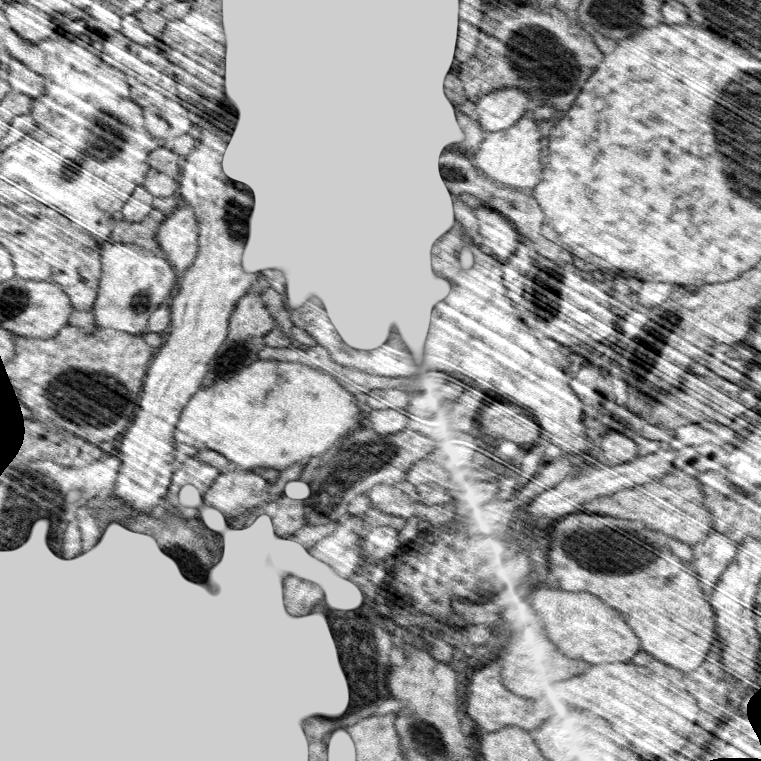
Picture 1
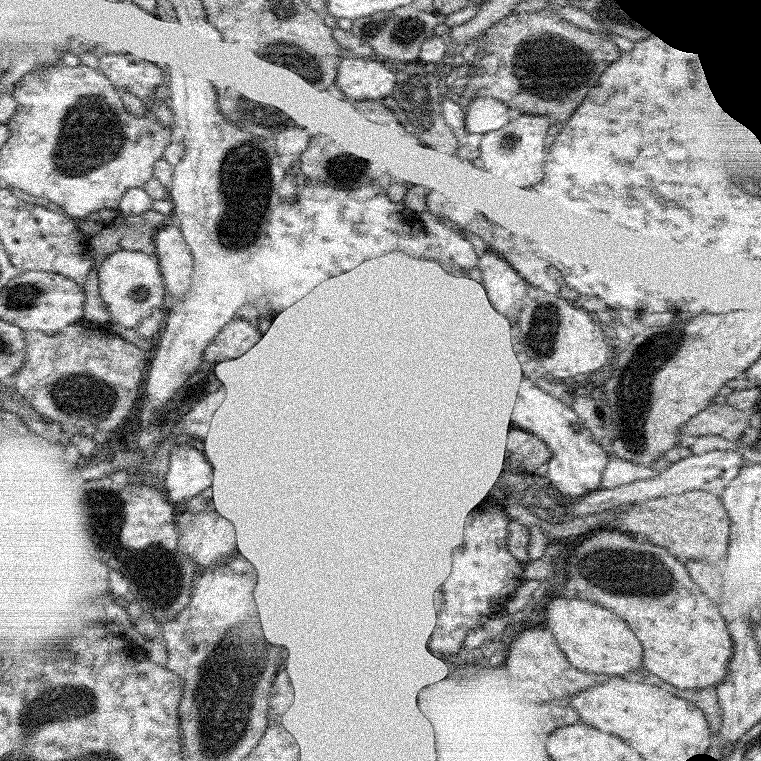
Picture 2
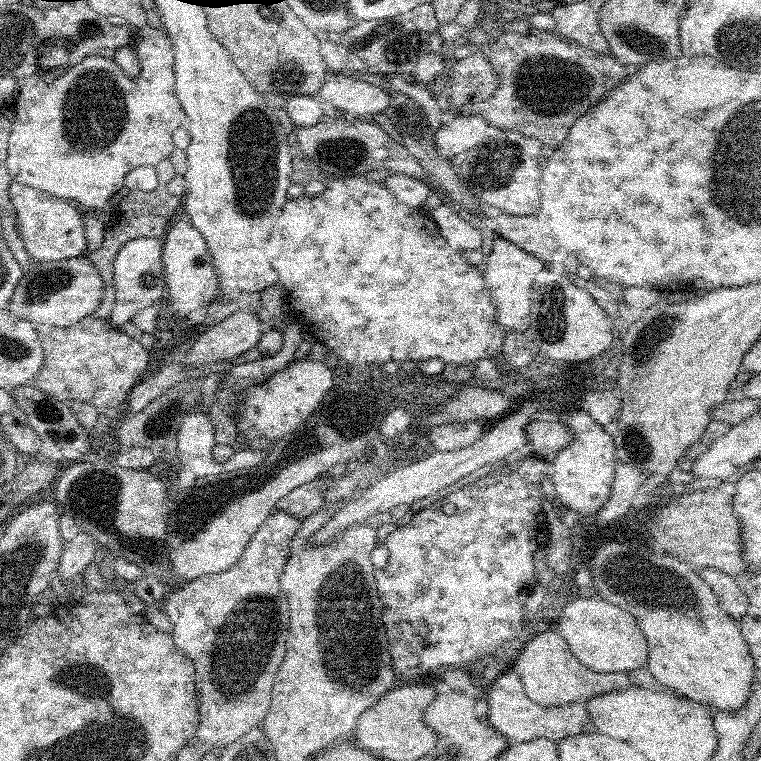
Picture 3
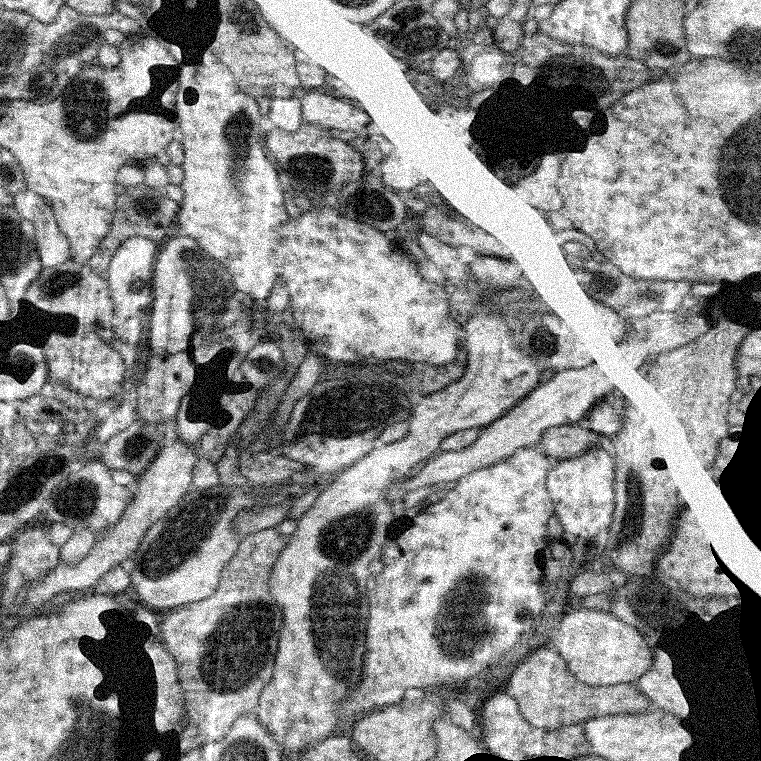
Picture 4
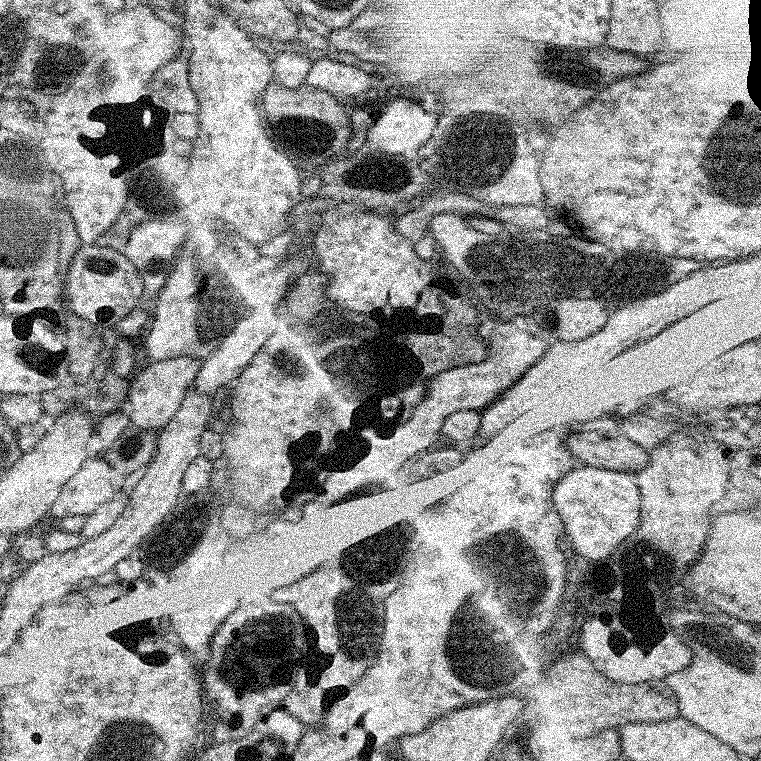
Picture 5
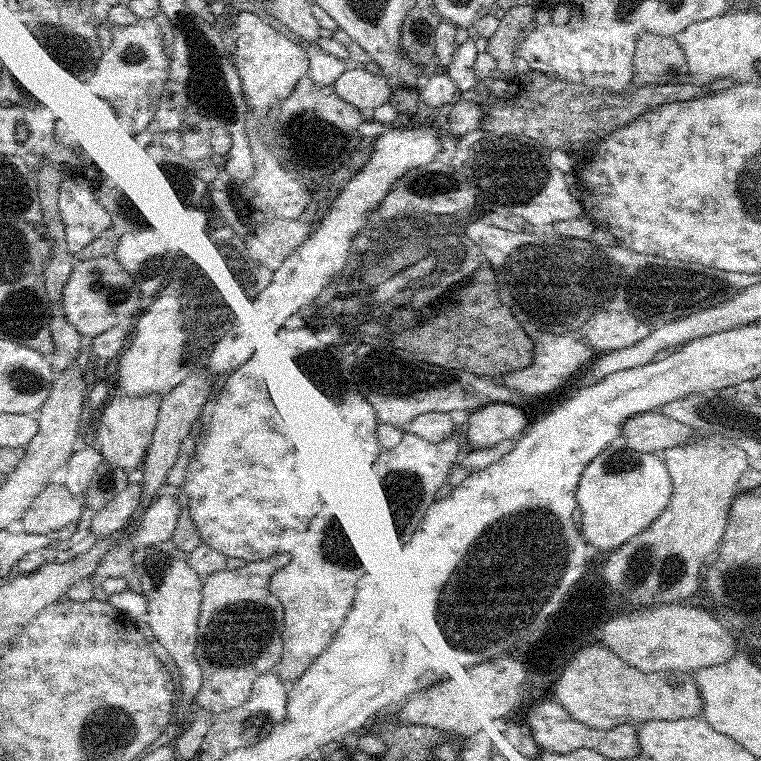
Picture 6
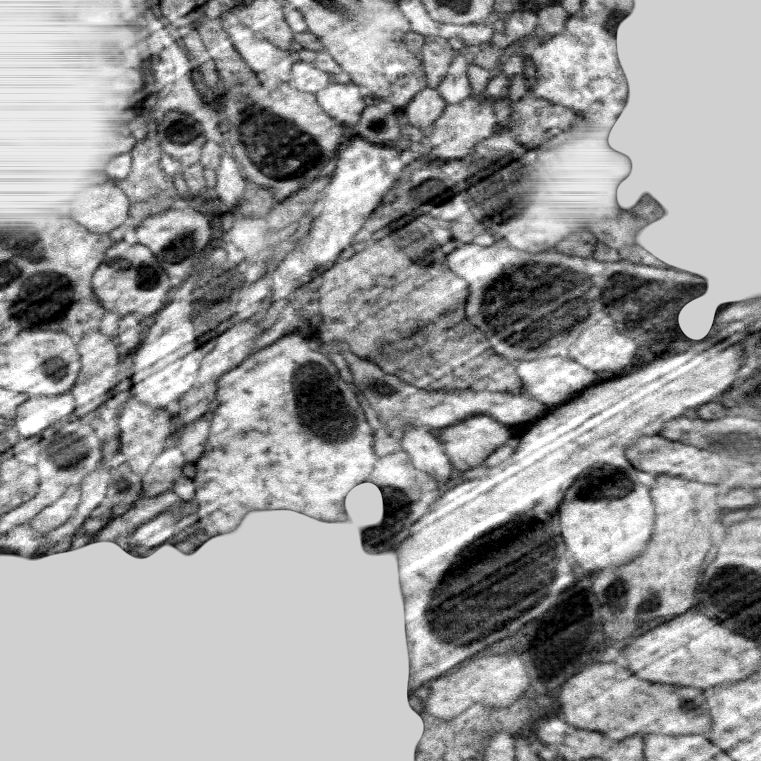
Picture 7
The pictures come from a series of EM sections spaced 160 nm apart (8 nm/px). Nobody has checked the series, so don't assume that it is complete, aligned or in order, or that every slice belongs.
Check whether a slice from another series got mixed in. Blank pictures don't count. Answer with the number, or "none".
none

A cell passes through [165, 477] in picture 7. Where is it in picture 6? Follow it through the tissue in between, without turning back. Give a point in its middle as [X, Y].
[116, 515]

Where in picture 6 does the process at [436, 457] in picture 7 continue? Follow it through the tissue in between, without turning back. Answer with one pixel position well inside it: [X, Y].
[437, 426]

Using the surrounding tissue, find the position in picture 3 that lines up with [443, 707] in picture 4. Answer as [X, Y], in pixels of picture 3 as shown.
[459, 694]

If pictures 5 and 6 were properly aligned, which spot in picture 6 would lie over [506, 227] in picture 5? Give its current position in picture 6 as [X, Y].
[538, 233]

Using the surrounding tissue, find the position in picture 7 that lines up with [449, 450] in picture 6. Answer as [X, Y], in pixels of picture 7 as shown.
[429, 464]

